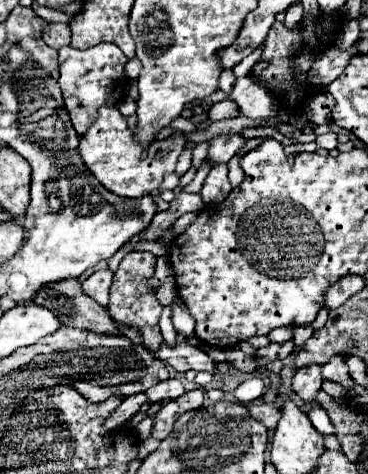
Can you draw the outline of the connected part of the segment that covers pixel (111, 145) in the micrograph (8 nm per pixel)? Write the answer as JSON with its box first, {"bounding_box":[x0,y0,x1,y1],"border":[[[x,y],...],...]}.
{"bounding_box":[79,108,185,198],"border":[[[101,108],[99,118],[81,136],[79,154],[91,174],[113,194],[127,198],[143,198],[143,194],[155,194],[163,176],[175,172],[177,160],[185,150],[185,132],[175,132],[167,140],[155,140],[143,148],[133,140],[133,132],[127,128],[127,118],[117,108]]]}

